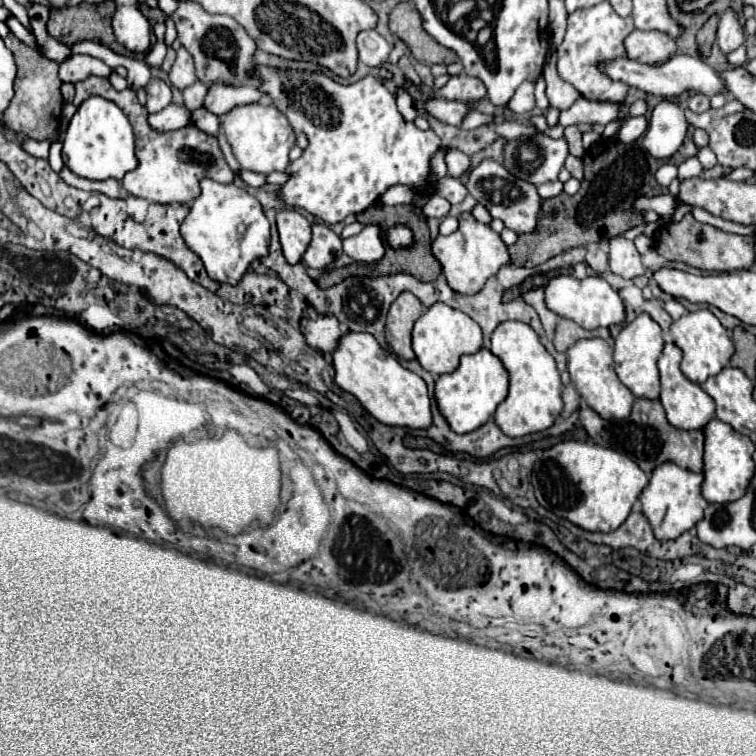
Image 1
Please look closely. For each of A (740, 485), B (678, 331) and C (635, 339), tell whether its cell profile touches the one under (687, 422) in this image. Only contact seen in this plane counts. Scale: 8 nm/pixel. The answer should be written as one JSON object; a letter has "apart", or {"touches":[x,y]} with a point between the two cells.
{"A":{"touches":[708,423]},"B":{"touches":[681,361]},"C":{"touches":[658,368]}}

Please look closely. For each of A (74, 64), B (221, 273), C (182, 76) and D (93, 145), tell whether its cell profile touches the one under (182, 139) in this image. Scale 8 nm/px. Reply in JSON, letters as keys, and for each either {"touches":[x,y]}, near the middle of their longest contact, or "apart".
{"A":{"touches":[91,75]},"B":{"touches":[210,179]},"C":"apart","D":{"touches":[128,121]}}

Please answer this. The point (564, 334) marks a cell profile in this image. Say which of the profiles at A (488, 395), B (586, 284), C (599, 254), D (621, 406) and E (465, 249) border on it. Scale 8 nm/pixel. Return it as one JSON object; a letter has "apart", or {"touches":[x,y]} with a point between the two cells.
{"A":"apart","B":{"touches":[580,325]},"C":"apart","D":{"touches":[587,338]},"E":"apart"}

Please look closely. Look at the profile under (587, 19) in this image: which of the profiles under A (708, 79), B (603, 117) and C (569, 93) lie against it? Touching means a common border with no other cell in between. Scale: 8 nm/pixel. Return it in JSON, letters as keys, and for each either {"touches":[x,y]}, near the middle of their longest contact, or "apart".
{"A":{"touches":[607,75]},"B":{"touches":[601,101]},"C":{"touches":[565,79]}}

